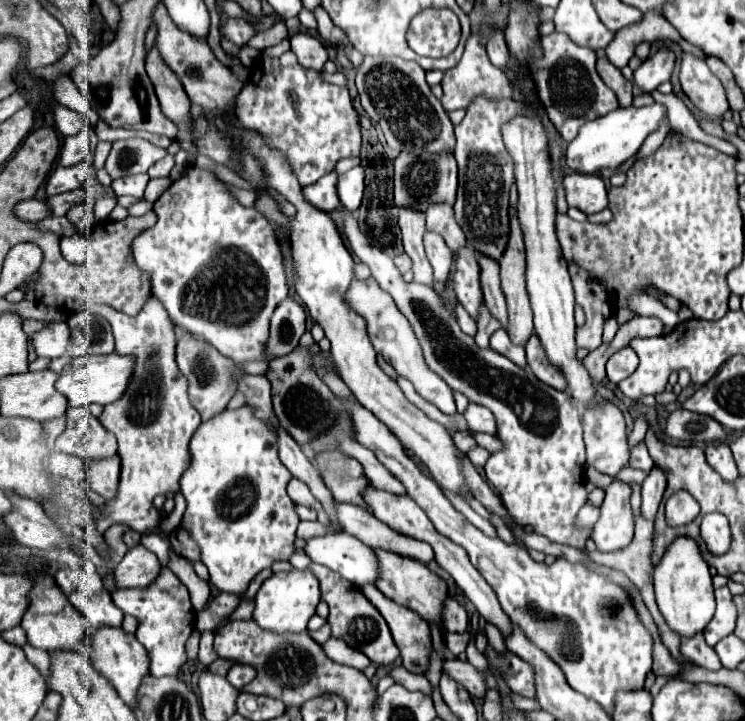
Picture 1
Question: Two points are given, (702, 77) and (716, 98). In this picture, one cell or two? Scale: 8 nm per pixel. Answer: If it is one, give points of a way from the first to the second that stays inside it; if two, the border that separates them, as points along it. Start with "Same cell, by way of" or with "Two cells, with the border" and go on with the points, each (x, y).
Same cell, by way of (715, 89)

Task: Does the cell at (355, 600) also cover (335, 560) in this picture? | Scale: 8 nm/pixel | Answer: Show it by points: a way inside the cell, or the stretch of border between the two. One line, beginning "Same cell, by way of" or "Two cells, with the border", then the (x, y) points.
Two cells, with the border (311, 563), (324, 565), (340, 574), (340, 576), (343, 576), (346, 580), (349, 580), (349, 583), (360, 587)

